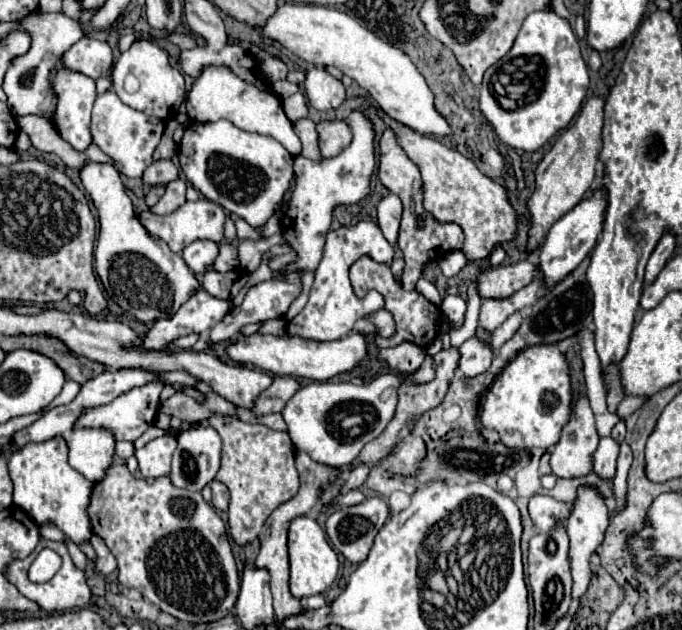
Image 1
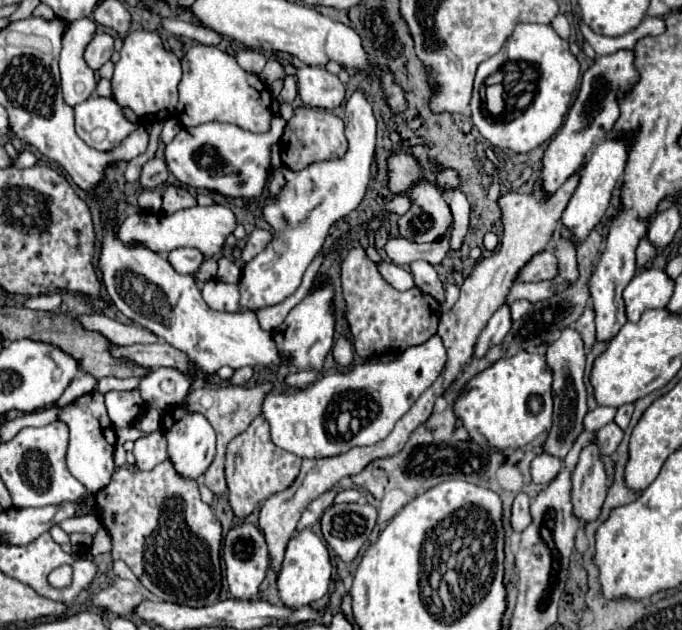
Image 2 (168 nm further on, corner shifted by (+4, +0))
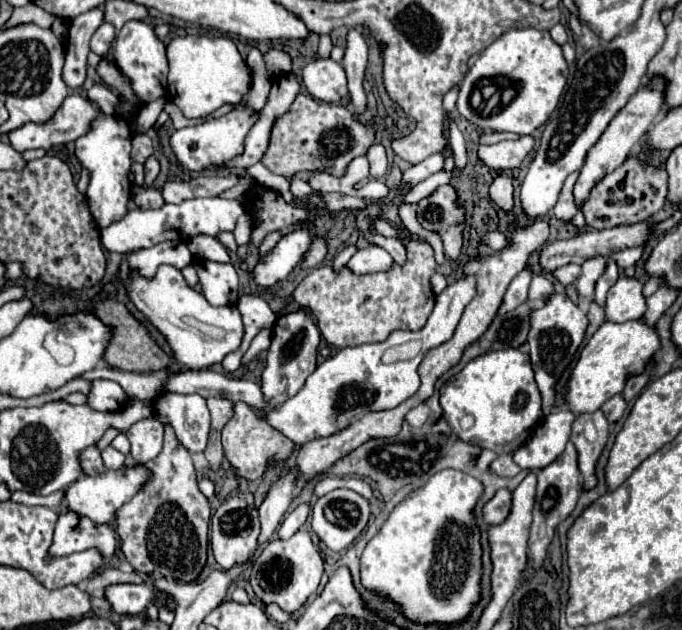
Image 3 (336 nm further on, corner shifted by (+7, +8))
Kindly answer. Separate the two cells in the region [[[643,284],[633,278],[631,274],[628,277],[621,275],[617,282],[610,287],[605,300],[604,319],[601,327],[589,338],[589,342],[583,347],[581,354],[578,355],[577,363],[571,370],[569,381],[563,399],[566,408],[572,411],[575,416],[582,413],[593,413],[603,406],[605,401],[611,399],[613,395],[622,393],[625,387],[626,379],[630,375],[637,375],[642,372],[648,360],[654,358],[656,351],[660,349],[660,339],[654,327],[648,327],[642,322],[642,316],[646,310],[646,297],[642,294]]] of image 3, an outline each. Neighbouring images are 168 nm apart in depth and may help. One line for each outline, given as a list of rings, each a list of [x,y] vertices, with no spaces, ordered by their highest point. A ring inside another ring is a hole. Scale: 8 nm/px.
[[[631,274],[628,277],[621,275],[606,295],[605,322],[626,323],[642,320],[646,310],[646,297],[643,297],[642,289],[643,284]]]
[[[642,320],[626,323],[603,322],[583,347],[576,365],[571,370],[563,395],[566,408],[575,416],[593,413],[613,395],[622,393],[626,379],[642,372],[646,362],[654,358],[656,351],[660,349],[659,341],[654,327],[646,326]]]

